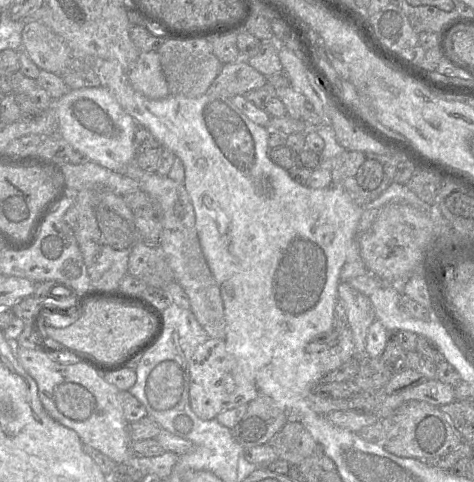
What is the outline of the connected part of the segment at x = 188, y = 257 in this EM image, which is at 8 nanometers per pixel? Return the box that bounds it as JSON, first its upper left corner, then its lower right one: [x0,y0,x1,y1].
[114,161,225,340]

